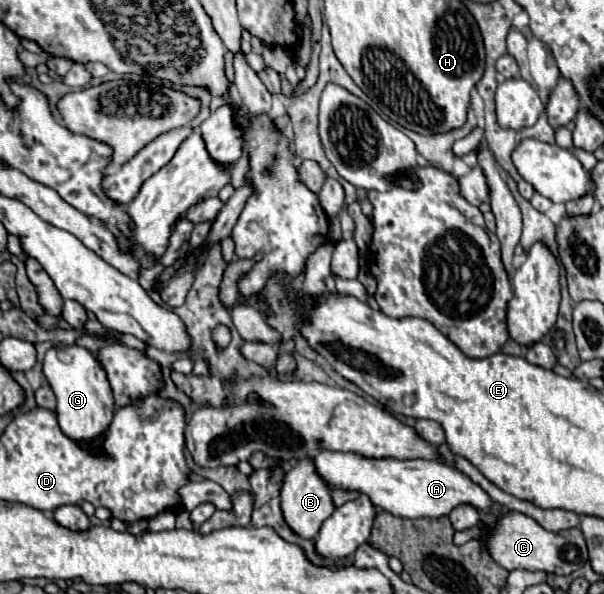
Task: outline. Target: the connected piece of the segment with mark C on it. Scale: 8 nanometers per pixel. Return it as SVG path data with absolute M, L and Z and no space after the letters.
M503 513L499 525L495 527L495 533L489 539L481 539L485 545L489 545L489 553L493 559L505 567L511 569L527 569L527 571L545 571L555 575L571 575L573 571L581 569L583 563L587 563L587 545L581 529L565 529L559 533L551 533L543 529L535 519L523 515L523 513Z

